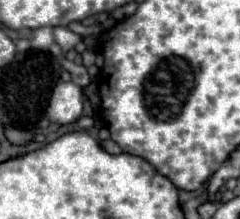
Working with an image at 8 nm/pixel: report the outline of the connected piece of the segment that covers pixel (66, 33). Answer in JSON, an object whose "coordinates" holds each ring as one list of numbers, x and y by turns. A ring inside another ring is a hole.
{"coordinates":[[54,28,54,42,64,50,68,52,70,48,74,48,78,42,80,42,80,36,70,32,68,28]]}

